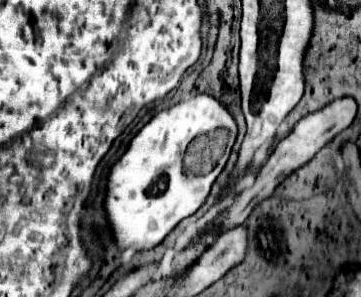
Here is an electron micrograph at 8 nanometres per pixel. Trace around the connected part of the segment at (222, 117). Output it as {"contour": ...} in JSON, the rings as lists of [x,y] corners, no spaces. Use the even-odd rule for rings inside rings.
{"contour":[[[199,93],[187,101],[181,101],[161,113],[157,113],[129,143],[125,155],[113,165],[107,183],[105,209],[115,235],[115,241],[121,249],[135,247],[137,251],[151,249],[159,245],[169,231],[185,217],[193,215],[207,199],[213,181],[223,171],[229,151],[237,137],[237,123],[229,113],[227,105],[209,95]],[[225,127],[229,129],[227,151],[213,171],[207,175],[189,175],[183,169],[183,157],[187,145],[201,133],[211,129]]]}

